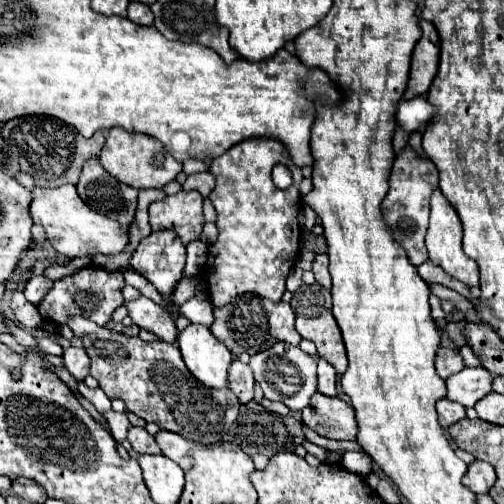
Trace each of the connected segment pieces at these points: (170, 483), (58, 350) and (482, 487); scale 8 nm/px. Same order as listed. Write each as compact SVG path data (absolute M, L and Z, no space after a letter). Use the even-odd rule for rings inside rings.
M130 449L130 457L138 461L144 483L152 499L180 499L184 489L184 473L164 455L140 455Z
M36 337L36 343L38 343L38 349L44 351L44 353L62 355L62 347L54 339L50 339L50 337Z
M474 461L472 465L468 465L468 471L464 475L464 485L474 491L474 493L488 493L490 487L496 481L496 473L494 467L486 461Z

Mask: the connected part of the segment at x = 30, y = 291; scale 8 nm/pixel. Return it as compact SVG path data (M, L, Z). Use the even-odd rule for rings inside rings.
M36 275L26 283L24 295L32 305L36 305L50 291L50 287L52 287L52 281L46 275Z

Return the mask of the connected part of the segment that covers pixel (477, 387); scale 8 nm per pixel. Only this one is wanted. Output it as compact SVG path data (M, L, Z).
M464 367L462 371L446 379L448 399L458 401L464 407L474 407L478 399L492 391L492 375L484 367Z

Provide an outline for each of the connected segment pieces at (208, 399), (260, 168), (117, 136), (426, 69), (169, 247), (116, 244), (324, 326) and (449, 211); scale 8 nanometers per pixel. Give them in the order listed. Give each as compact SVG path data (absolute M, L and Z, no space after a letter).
M72 317L68 327L78 339L82 339L92 361L90 375L98 379L100 389L108 395L108 399L122 399L126 409L144 421L152 421L160 429L178 433L202 445L222 441L222 435L228 433L230 425L236 421L240 411L240 401L236 395L230 389L208 391L208 387L196 383L196 379L192 379L186 371L176 345L164 341L146 343L140 337L116 333L84 317Z
M248 139L232 149L228 149L224 155L216 157L210 165L210 173L216 177L216 187L208 195L208 199L214 203L218 219L218 239L208 247L208 261L202 267L202 279L208 285L208 297L214 307L226 307L234 297L242 293L256 293L260 297L282 301L282 295L286 291L286 277L294 269L294 263L300 253L300 223L298 213L302 207L298 185L304 179L302 169L292 167L292 185L288 189L278 189L272 183L272 167L274 165L292 165L288 159L288 153L284 147L274 139Z
M120 127L110 129L106 145L98 155L98 161L112 177L116 177L120 183L126 183L134 189L148 189L148 187L160 189L166 183L174 181L174 177L182 171L182 163L178 163L170 153L164 153L162 143L158 143L148 135L128 133Z
M420 21L422 37L414 47L410 63L410 81L404 97L424 95L438 71L438 31L430 21Z
M156 231L140 241L130 265L170 299L174 285L184 273L186 249L172 231Z
M60 185L56 189L34 187L32 189L32 203L30 203L30 217L34 223L46 229L48 241L52 247L66 257L80 257L80 255L96 255L96 253L120 253L128 243L128 233L120 231L120 225L114 219L108 219L96 211L92 211L76 193L74 185Z
M312 283L312 285L302 285L294 297L292 297L292 309L296 313L296 331L304 337L304 339L310 339L316 343L318 347L318 353L320 357L324 357L340 375L346 371L346 351L344 351L344 343L342 343L342 335L340 335L340 329L334 321L334 315L332 315L332 295L330 291L326 291L324 287L320 287L318 283Z
M436 189L432 193L432 213L430 213L430 225L428 225L428 233L426 233L426 249L428 249L428 257L434 265L442 267L450 277L462 281L466 287L476 287L478 285L478 265L464 255L462 251L462 225L458 219L456 209L448 203L448 199L440 193L440 189Z

